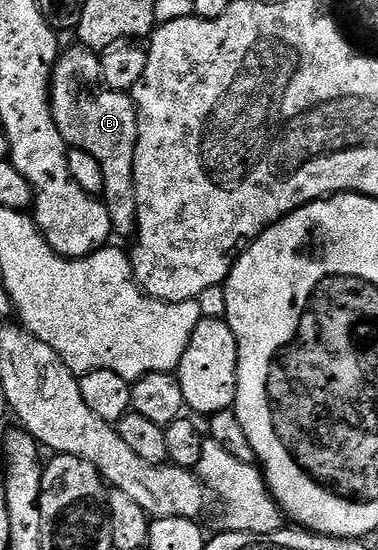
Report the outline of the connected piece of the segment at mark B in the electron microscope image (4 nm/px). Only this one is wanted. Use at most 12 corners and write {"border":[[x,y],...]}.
{"border":[[65,54],[50,88],[69,148],[102,165],[117,236],[136,234],[136,106],[99,58]]}

